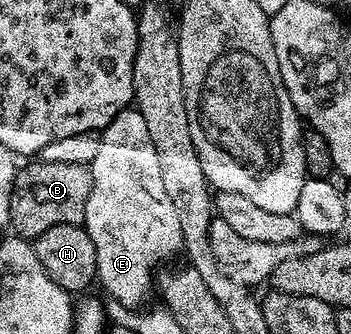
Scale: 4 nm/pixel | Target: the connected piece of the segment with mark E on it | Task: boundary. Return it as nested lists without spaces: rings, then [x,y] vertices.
[[[136,108],[120,110],[100,131],[99,137],[99,153],[91,163],[93,187],[91,196],[87,196],[87,212],[83,223],[85,231],[91,236],[91,244],[95,244],[96,281],[99,286],[101,282],[102,288],[110,294],[110,299],[130,308],[141,308],[148,303],[145,301],[149,293],[154,293],[155,271],[159,264],[168,263],[165,262],[168,258],[182,253],[185,244],[183,228],[179,224],[179,212],[175,212],[175,204],[171,196],[167,196],[167,188],[163,188],[159,155],[155,152],[155,144],[151,144],[147,123],[140,112]]]

